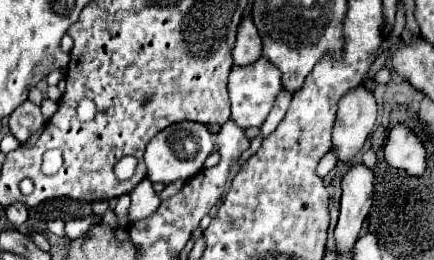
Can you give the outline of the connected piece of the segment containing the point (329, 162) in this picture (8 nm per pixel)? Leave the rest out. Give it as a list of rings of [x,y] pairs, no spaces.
[[[334,151],[326,153],[324,157],[320,160],[319,165],[316,169],[316,174],[320,178],[324,178],[329,172],[331,172],[337,164],[337,157],[334,155]]]

